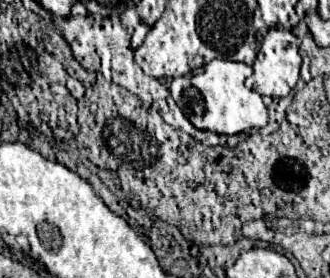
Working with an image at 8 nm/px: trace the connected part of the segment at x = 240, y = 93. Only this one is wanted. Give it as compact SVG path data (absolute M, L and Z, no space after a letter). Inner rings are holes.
M214 59L184 77L176 77L170 85L170 95L188 117L188 121L192 121L192 125L198 129L226 135L260 129L268 123L268 109L262 97L244 85L250 73L252 67L242 61Z

